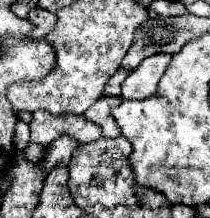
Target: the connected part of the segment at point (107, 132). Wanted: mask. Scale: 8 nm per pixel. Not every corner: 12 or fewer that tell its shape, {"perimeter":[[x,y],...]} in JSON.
{"perimeter":[[102,97],[84,113],[102,127],[102,137],[118,137],[110,109],[120,97]]}

